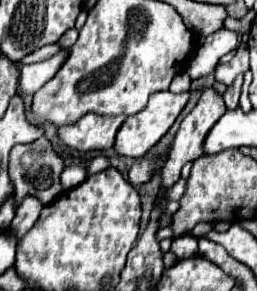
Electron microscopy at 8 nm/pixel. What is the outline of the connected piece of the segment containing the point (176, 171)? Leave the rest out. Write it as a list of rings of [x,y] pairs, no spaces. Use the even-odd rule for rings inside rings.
[[[205,89],[205,91],[201,93],[199,103],[197,103],[197,105],[193,107],[193,111],[183,119],[183,123],[181,123],[181,127],[179,127],[175,139],[173,139],[169,157],[167,157],[167,161],[165,161],[165,165],[163,165],[163,171],[161,171],[161,189],[159,189],[159,193],[157,193],[157,201],[165,201],[165,199],[167,199],[167,197],[165,197],[165,191],[179,181],[179,177],[181,177],[181,167],[183,167],[185,163],[195,161],[197,157],[203,155],[203,139],[207,137],[207,131],[221,119],[221,115],[223,115],[225,111],[227,111],[227,109],[225,109],[223,97],[221,97],[221,93],[219,93],[217,89]]]

